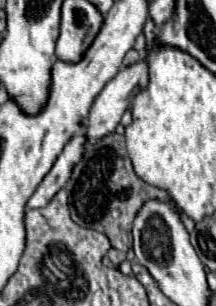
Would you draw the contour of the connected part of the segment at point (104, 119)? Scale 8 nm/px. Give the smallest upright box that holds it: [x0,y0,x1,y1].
[86,58,148,142]

